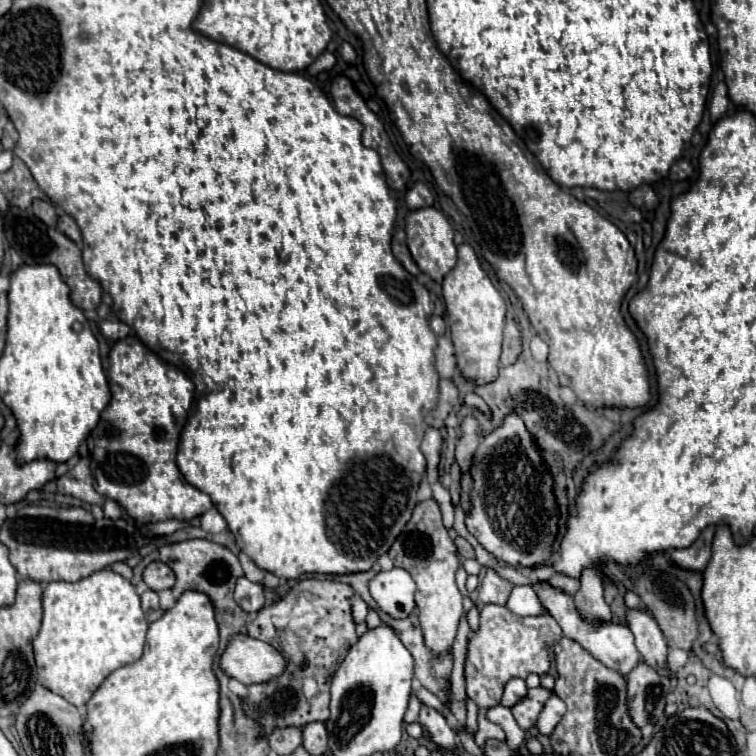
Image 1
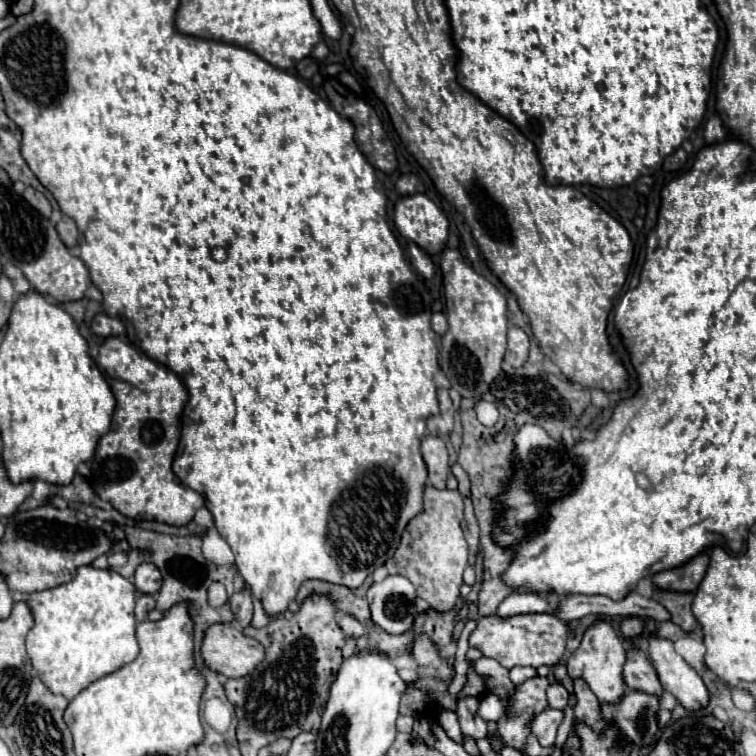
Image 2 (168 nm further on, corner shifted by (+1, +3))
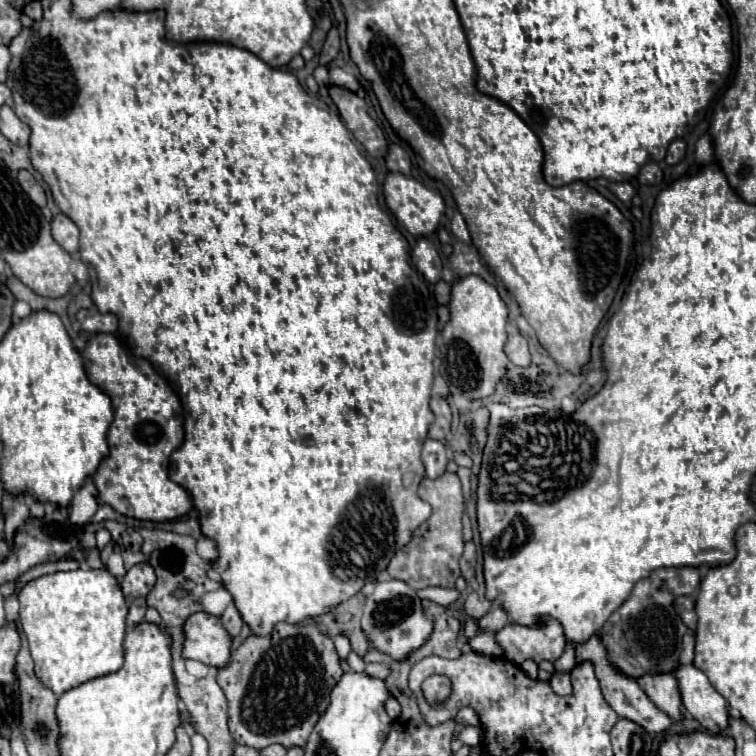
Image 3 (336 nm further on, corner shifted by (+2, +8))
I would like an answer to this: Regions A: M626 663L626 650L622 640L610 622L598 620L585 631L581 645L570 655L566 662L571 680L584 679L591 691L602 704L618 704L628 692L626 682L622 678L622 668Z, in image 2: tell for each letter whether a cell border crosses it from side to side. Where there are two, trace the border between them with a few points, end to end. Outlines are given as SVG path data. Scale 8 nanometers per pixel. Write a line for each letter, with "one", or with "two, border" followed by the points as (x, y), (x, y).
A: one

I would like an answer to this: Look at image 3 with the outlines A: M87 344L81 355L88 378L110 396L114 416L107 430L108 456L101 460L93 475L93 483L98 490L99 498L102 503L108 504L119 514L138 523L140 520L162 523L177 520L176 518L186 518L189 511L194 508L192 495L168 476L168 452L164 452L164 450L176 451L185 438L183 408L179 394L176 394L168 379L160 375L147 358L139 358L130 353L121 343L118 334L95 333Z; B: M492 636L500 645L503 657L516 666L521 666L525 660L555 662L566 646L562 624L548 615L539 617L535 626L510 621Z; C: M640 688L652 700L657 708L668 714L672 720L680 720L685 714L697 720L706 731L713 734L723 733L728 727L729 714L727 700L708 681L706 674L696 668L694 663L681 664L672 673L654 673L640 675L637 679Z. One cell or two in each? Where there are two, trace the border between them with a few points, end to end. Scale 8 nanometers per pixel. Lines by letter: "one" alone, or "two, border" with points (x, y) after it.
A: one
B: one
C: two, border (671, 673), (677, 685), (684, 714)

